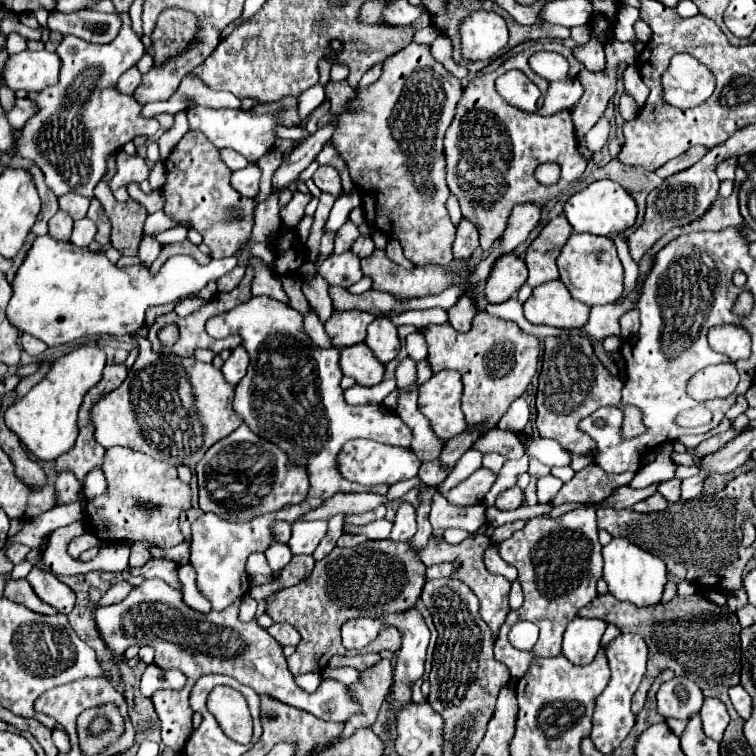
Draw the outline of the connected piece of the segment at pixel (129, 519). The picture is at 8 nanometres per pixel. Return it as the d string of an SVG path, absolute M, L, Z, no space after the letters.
M115 447L105 451L103 473L107 491L93 497L85 505L89 529L101 541L135 541L149 539L159 547L175 547L183 543L179 529L179 513L191 507L191 489L177 477L177 469L169 463L153 461L145 453Z

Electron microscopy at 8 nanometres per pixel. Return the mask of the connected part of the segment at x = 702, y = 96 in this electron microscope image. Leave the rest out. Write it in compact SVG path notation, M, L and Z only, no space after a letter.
M675 55L661 77L663 101L687 109L697 107L711 97L715 89L715 77L707 65L699 63L691 55Z

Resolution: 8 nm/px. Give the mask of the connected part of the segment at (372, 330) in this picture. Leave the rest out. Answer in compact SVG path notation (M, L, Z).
M375 319L367 327L367 339L365 343L369 345L371 351L375 351L377 359L381 363L389 363L391 359L397 357L399 353L399 337L397 337L397 327L387 319Z

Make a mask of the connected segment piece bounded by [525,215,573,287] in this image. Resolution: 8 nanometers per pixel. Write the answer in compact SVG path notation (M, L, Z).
M559 215L559 217L551 219L543 227L539 237L529 245L527 255L525 255L525 263L529 269L527 283L531 287L539 287L547 281L559 279L555 259L559 257L563 245L571 237L571 233L573 233L573 227L565 219L565 215Z

